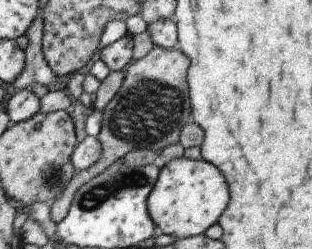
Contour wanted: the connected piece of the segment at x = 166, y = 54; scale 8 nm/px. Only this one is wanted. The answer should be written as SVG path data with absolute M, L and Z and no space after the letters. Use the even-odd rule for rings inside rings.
M154 46L146 55L130 62L124 68L122 73L125 76L116 95L101 111L101 126L97 140L100 142L102 155L88 169L72 175L60 197L49 205L49 216L54 224L66 216L72 197L80 186L99 175L111 163L120 160L125 153L130 150L152 150L158 156L166 145L179 143L180 129L190 121L186 69L188 59L180 51L158 46Z

